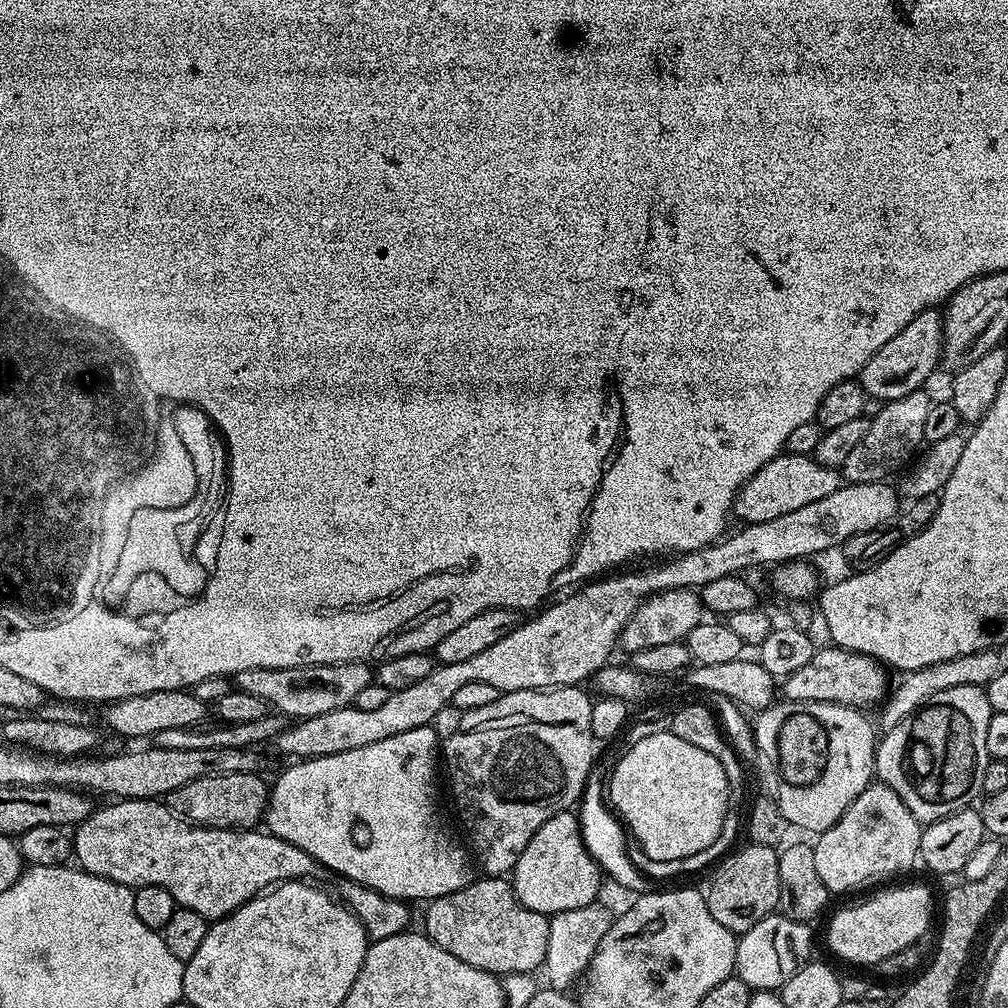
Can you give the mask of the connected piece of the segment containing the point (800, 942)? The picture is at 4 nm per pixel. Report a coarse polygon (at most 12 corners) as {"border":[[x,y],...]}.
{"border":[[767,916],[736,942],[735,975],[779,990],[809,963],[812,932]]}

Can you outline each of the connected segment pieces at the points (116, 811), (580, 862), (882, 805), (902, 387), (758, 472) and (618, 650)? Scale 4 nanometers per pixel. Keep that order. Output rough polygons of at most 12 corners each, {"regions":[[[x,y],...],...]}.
{"regions":[[[168,800],[97,807],[83,871],[162,886],[209,922],[318,871],[264,830],[202,828]],[[550,814],[510,873],[545,914],[596,902],[602,869],[582,820]],[[873,786],[823,829],[814,862],[832,894],[904,872],[921,821]],[[906,322],[858,370],[863,402],[888,404],[933,375],[936,338]],[[773,454],[739,480],[741,525],[770,522],[834,487],[829,469]],[[696,580],[642,595],[610,638],[617,660],[691,641],[709,623]]]}

